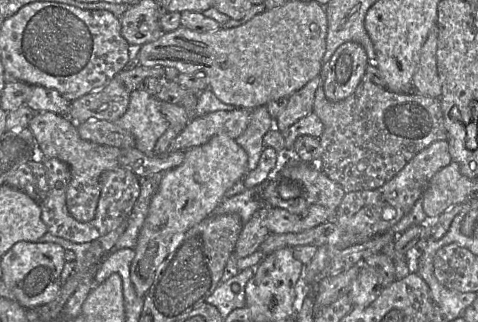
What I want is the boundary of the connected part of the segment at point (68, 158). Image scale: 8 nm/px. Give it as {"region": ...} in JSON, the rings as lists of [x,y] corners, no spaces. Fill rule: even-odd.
{"region":[[[52,112],[35,113],[28,128],[36,139],[42,158],[57,158],[70,167],[71,179],[66,191],[66,205],[69,213],[79,222],[91,221],[95,217],[101,194],[101,175],[121,167],[117,161],[118,148],[82,139],[75,122],[67,116]]]}

